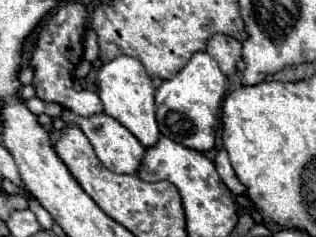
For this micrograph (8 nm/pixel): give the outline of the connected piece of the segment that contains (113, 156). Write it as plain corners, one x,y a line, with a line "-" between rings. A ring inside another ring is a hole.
68,109
62,111
62,119
78,123
84,135
90,139
98,159
114,173
136,173
144,159
144,145
116,119
106,113
92,117
78,117

